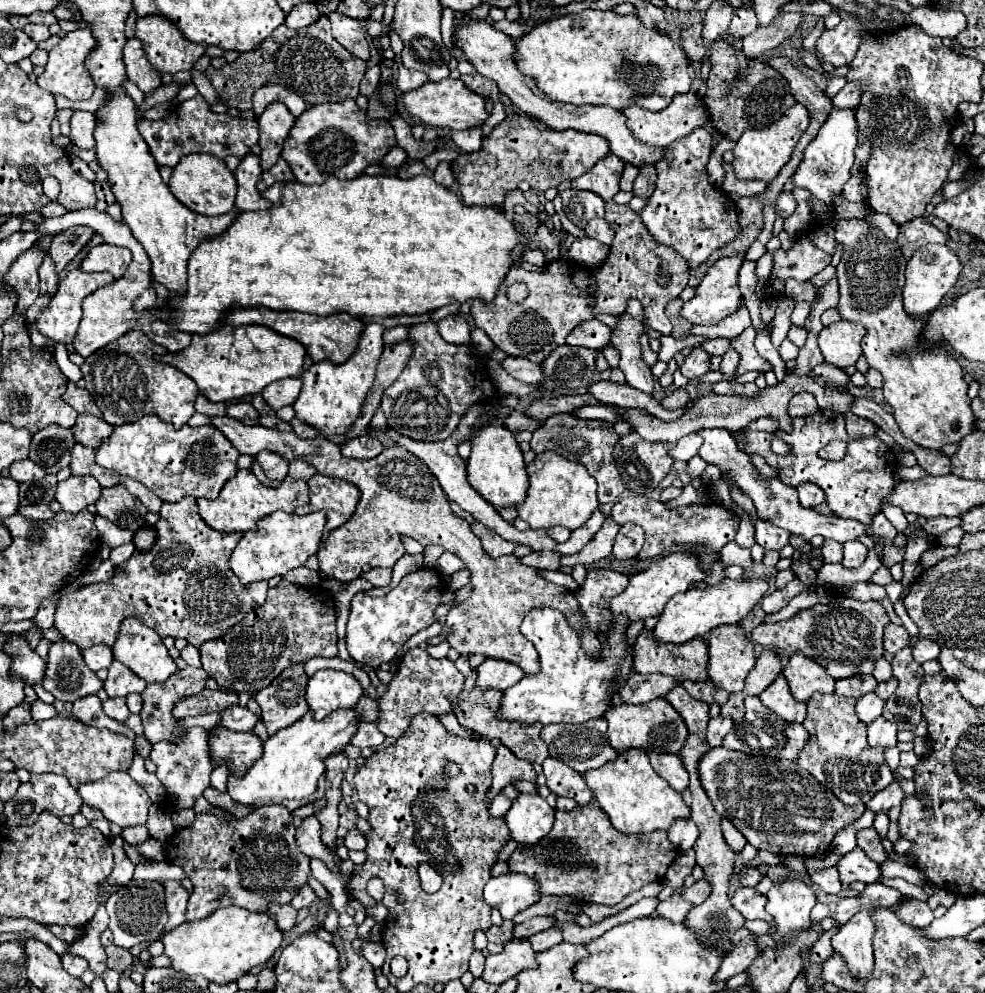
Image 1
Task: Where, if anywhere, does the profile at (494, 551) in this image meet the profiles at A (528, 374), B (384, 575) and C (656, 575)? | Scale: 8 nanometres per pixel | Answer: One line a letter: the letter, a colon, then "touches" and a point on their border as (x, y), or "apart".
A: apart
B: apart
C: apart

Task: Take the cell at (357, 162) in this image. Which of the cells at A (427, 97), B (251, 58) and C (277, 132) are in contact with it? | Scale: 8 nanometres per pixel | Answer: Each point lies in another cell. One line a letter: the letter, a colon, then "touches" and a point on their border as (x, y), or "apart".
A: apart
B: touches (332, 102)
C: touches (287, 136)

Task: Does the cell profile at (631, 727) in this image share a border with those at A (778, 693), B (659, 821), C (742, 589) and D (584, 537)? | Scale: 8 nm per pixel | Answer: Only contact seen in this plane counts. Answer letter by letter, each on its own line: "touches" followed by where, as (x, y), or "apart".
A: apart
B: touches (633, 747)
C: apart
D: apart

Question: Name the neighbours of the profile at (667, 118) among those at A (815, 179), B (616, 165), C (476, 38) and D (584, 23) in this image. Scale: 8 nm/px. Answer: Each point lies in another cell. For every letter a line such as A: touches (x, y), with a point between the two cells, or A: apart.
A: apart
B: apart
C: touches (633, 134)
D: touches (655, 110)

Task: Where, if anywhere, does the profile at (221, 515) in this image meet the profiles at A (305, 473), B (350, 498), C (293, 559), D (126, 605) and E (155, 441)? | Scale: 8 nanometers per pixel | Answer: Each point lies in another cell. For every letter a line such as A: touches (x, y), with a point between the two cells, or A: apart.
A: touches (296, 479)
B: touches (308, 497)
C: touches (267, 515)
D: touches (209, 525)
E: touches (221, 488)

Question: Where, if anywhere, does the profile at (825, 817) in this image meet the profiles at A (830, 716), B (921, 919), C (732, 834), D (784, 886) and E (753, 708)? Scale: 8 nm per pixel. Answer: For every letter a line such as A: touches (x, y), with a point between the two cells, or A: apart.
A: touches (826, 787)
B: apart
C: touches (735, 827)
D: apart
E: touches (756, 752)

